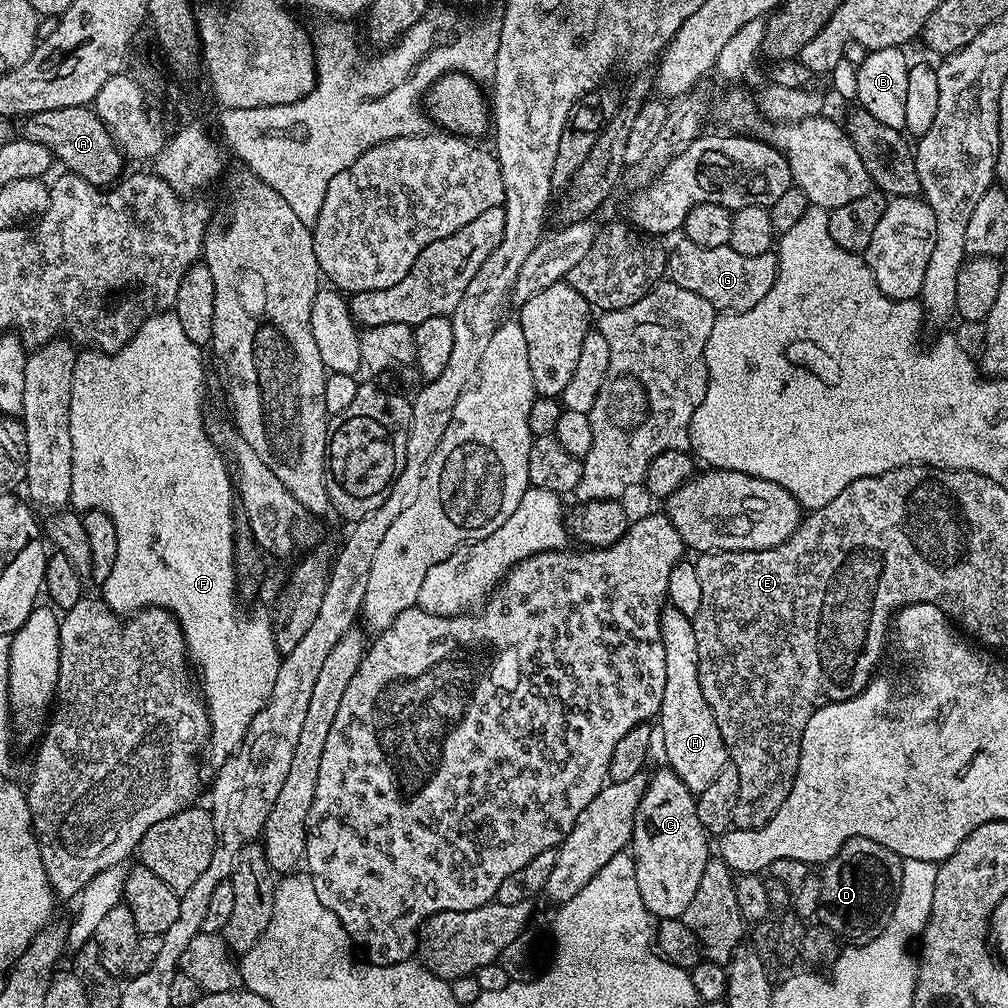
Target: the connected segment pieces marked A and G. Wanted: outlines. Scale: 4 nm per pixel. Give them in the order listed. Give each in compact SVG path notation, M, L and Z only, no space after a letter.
M91 107L63 108L62 110L46 110L34 113L23 121L23 139L33 140L52 151L53 157L65 165L67 171L75 176L86 178L95 188L111 186L121 179L125 171L126 157L116 144L116 139L110 135L102 118Z
M680 238L668 252L668 267L666 276L669 281L682 290L694 290L694 294L702 294L710 306L724 314L733 312L745 312L754 306L774 286L778 260L772 252L751 256L750 254L738 254L738 250L728 246L707 248L698 246L698 242L690 242L686 238Z

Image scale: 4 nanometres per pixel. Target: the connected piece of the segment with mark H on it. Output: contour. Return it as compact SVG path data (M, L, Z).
M665 607L660 613L660 629L666 650L666 691L658 717L658 740L664 743L667 767L693 794L699 794L729 764L728 751L722 742L722 730L714 722L714 710L710 710L698 682L698 642L694 642L692 617Z

